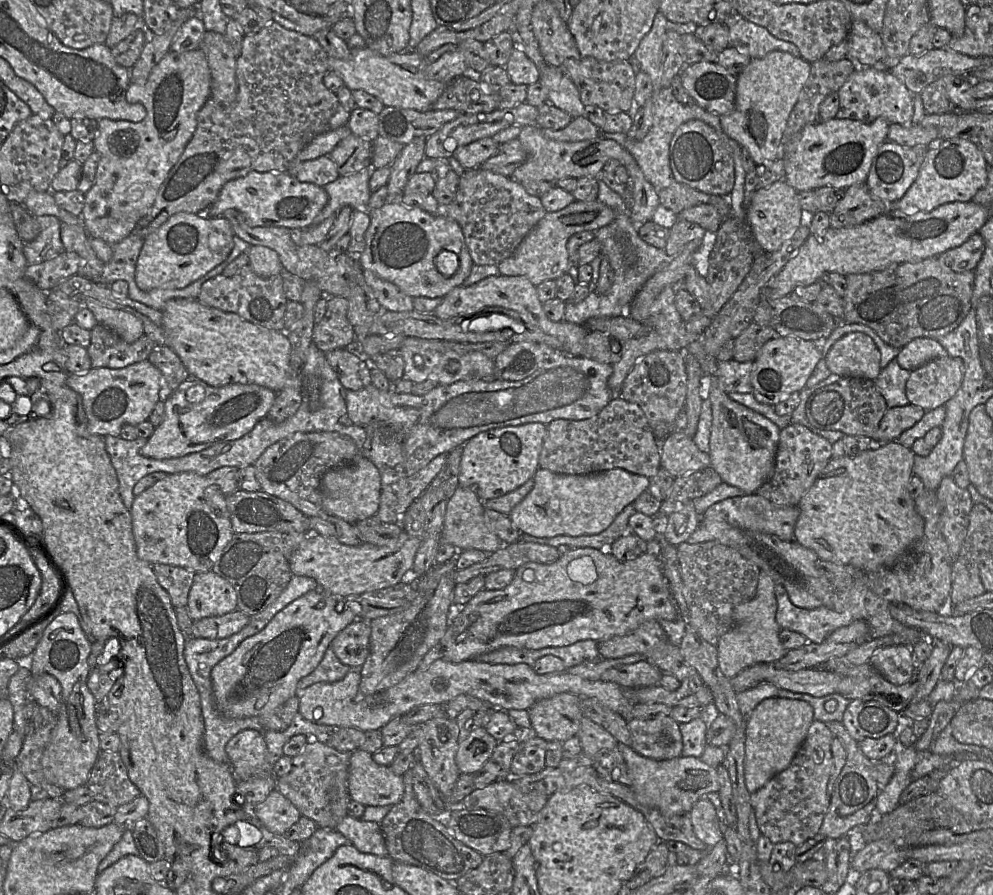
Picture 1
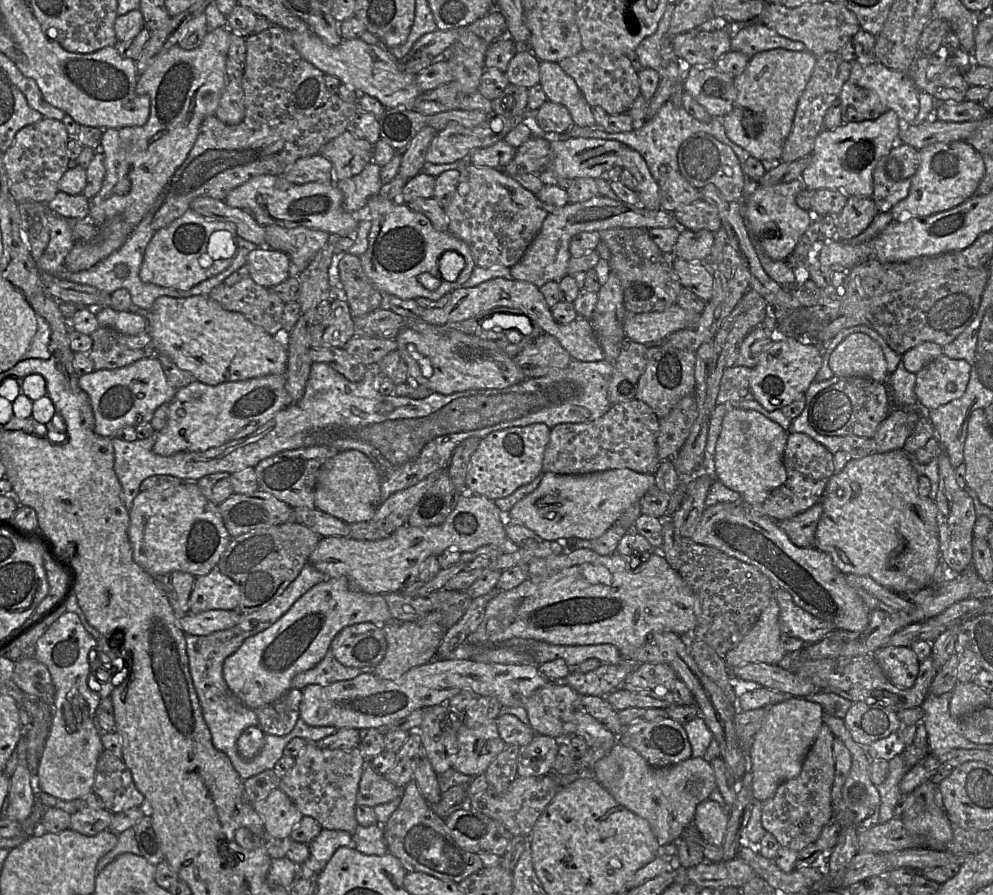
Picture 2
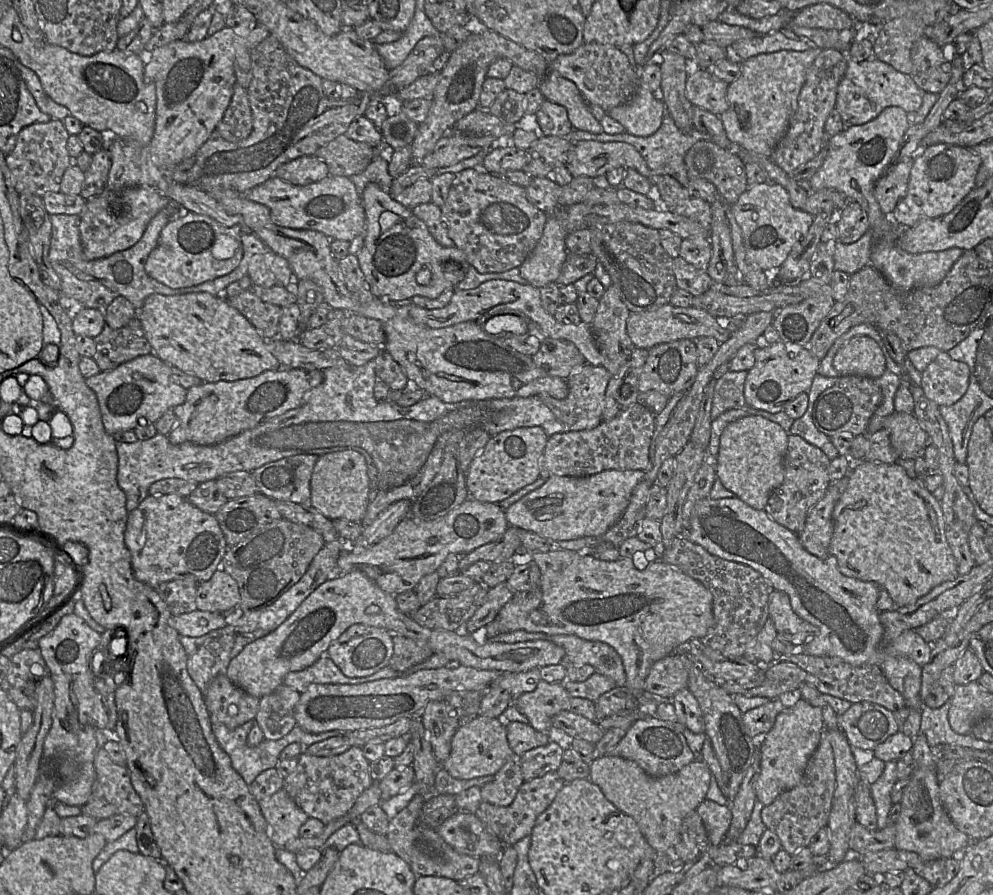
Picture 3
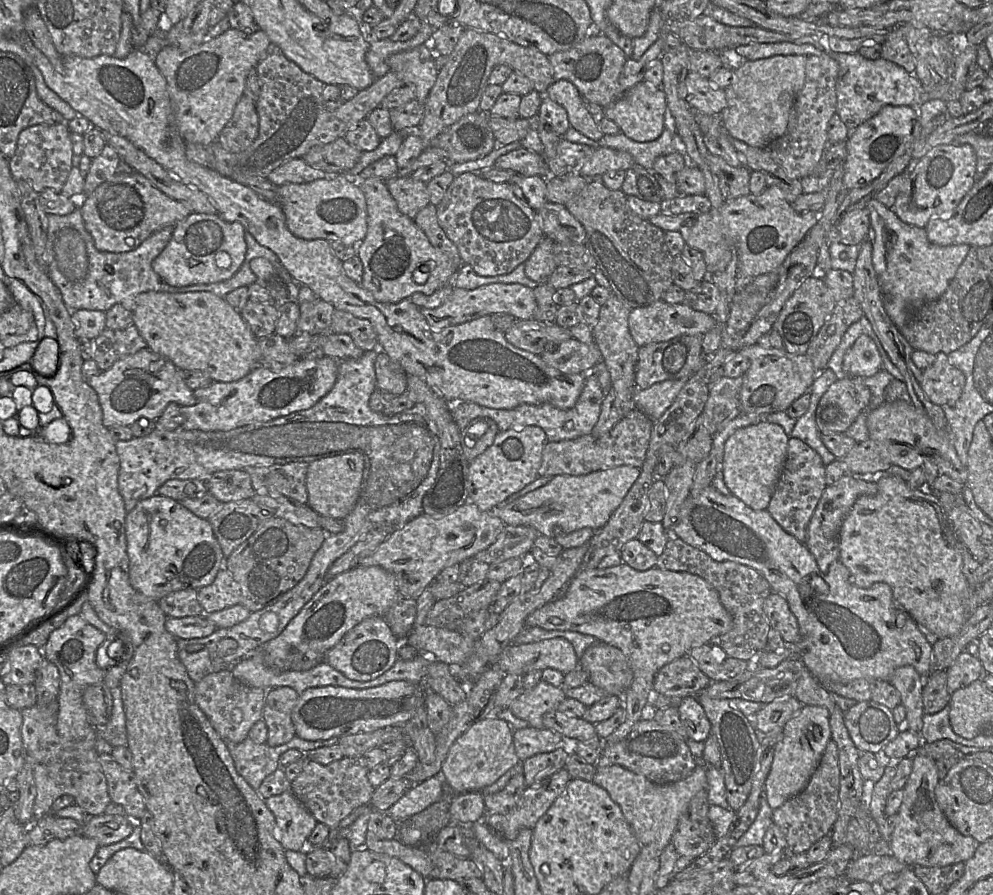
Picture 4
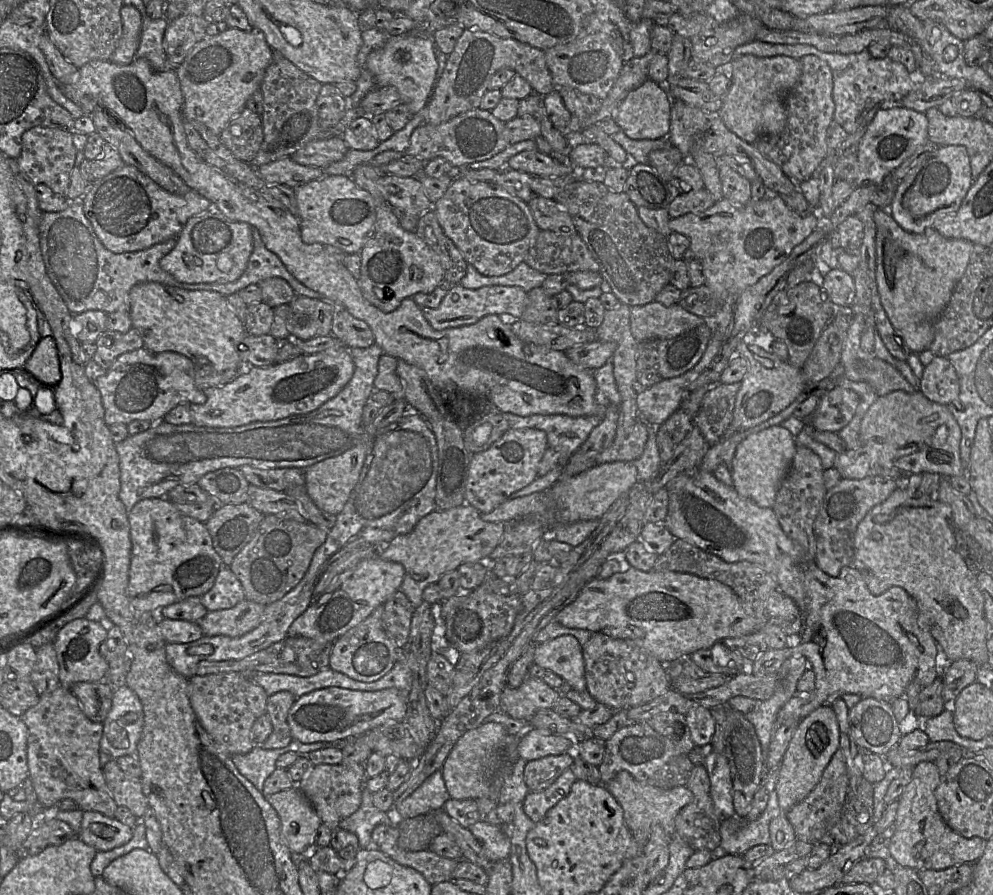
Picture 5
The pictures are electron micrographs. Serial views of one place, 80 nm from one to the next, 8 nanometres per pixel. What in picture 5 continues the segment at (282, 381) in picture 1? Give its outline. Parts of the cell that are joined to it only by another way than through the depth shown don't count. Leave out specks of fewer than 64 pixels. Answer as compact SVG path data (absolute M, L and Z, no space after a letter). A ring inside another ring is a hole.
M143 282L135 284L130 290L130 317L132 327L134 327L144 341L144 347L153 352L172 351L189 358L195 366L211 366L219 372L229 369L243 369L250 366L245 366L239 357L238 346L248 334L242 321L237 317L233 309L229 306L225 296L215 291L206 290L185 290L173 286L168 286L158 282Z

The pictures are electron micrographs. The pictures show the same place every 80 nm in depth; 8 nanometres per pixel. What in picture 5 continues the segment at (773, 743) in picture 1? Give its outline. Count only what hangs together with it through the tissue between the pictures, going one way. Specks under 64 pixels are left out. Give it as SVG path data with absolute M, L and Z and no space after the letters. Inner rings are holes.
M829 704L818 707L799 720L779 763L775 785L781 813L805 799L819 782L833 754L839 748L839 726Z

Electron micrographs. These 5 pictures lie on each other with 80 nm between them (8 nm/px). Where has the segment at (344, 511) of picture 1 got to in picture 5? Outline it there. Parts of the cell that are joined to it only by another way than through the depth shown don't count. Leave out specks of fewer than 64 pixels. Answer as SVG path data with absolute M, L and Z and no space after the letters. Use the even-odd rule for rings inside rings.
M356 445L344 453L327 458L305 469L305 487L312 501L323 511L338 515L356 486L367 452L364 445Z

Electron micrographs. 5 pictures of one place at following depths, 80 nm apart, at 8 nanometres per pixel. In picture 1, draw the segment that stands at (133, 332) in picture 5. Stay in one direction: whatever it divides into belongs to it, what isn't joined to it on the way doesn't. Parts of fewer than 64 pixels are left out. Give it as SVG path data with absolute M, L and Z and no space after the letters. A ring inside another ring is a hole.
M96 324L90 330L90 344L87 347L87 353L92 368L123 368L147 359L155 344L145 334L136 341L127 343L112 329Z

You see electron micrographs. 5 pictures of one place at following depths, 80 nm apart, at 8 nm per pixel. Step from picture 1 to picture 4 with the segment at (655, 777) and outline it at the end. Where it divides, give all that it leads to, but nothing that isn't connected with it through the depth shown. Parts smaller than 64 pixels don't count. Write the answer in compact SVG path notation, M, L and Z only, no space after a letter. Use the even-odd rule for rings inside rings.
M616 764L596 768L592 781L604 788L620 806L639 843L642 846L654 846L660 852L672 842L672 836L685 807L699 791L707 789L708 784L705 764L697 764L688 777L669 784L656 784L643 775Z

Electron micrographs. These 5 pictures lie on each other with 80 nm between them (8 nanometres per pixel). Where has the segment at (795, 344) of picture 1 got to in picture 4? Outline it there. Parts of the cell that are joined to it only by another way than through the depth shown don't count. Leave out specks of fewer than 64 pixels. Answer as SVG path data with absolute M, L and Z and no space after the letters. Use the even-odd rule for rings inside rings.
M721 326L721 347L742 353L750 360L750 367L742 376L740 392L741 413L760 414L786 411L804 393L809 392L817 372L806 355L792 355L785 349L763 348L758 343L741 347L743 333L728 332Z

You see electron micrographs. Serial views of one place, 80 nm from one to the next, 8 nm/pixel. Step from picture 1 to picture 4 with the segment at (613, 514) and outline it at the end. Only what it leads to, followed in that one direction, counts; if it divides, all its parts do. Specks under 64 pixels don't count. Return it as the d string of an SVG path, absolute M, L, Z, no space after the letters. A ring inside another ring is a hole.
M622 465L607 470L594 471L585 475L556 475L547 484L530 491L503 507L495 507L488 512L500 518L505 525L530 526L535 528L541 535L551 538L555 538L556 535L565 535L585 527L598 531L609 521L634 482L640 476L640 473L640 468Z

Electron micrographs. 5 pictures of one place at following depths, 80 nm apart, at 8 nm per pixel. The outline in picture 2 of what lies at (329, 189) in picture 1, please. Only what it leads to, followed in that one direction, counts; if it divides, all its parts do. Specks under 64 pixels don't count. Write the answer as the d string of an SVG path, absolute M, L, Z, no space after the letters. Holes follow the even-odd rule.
M370 162L361 173L335 182L343 194L343 209L346 212L360 211L371 197L379 194L383 185L380 180L380 169L379 165Z

